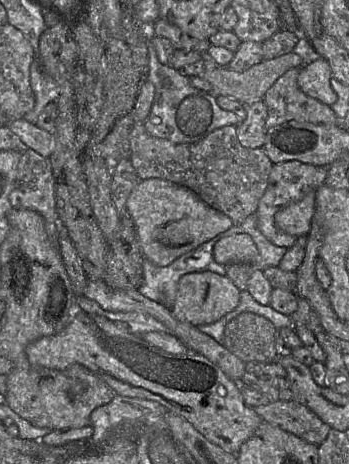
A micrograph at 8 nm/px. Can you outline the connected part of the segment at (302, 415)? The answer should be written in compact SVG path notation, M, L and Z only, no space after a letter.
M294 400L271 402L253 409L263 421L314 445L323 443L331 429L309 408Z

